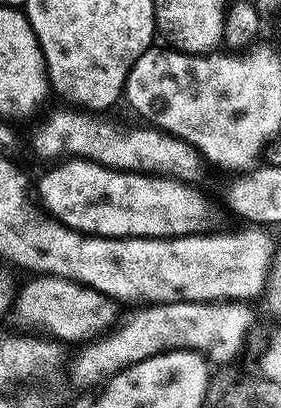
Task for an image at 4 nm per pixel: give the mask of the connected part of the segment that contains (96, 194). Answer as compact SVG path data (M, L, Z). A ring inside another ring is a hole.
M67 158L39 180L37 200L65 227L89 236L148 236L164 240L167 236L189 236L204 231L207 200L198 187L141 172L121 172L92 160Z

